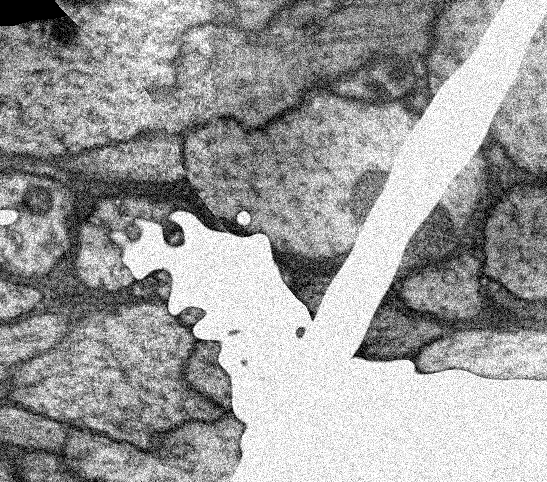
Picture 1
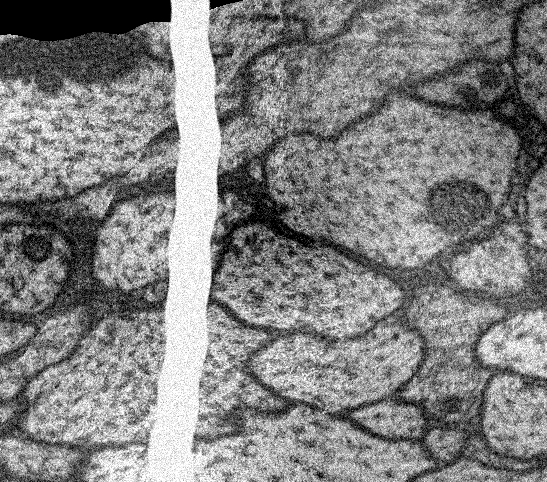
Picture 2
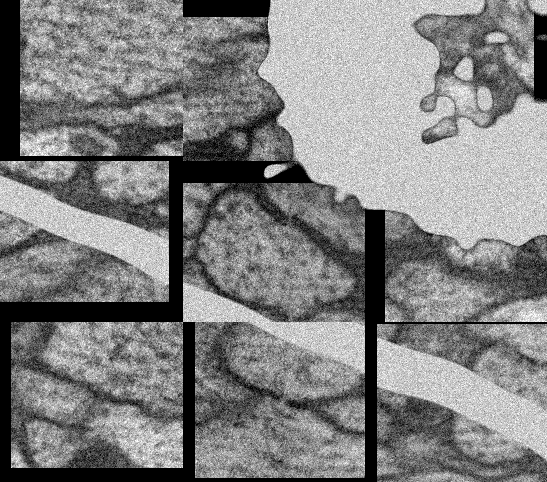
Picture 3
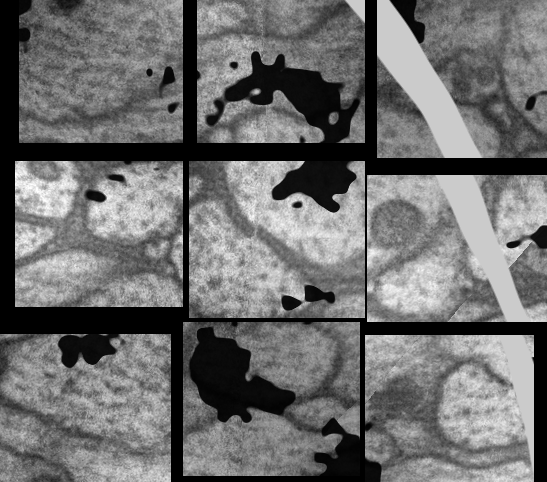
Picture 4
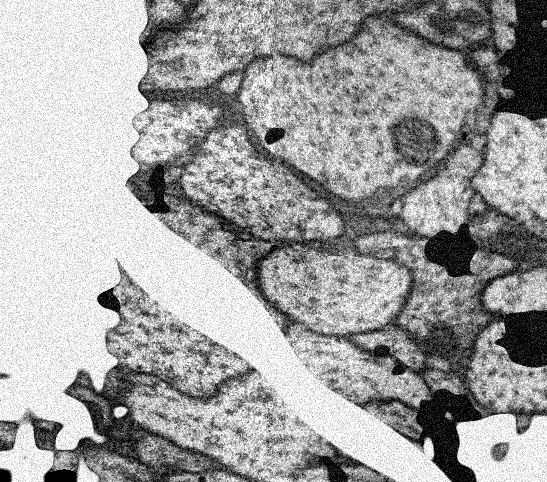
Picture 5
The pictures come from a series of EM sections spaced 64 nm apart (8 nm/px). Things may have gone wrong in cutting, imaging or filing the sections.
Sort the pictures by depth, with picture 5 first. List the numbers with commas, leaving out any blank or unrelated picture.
5, 4, 3, 2, 1

